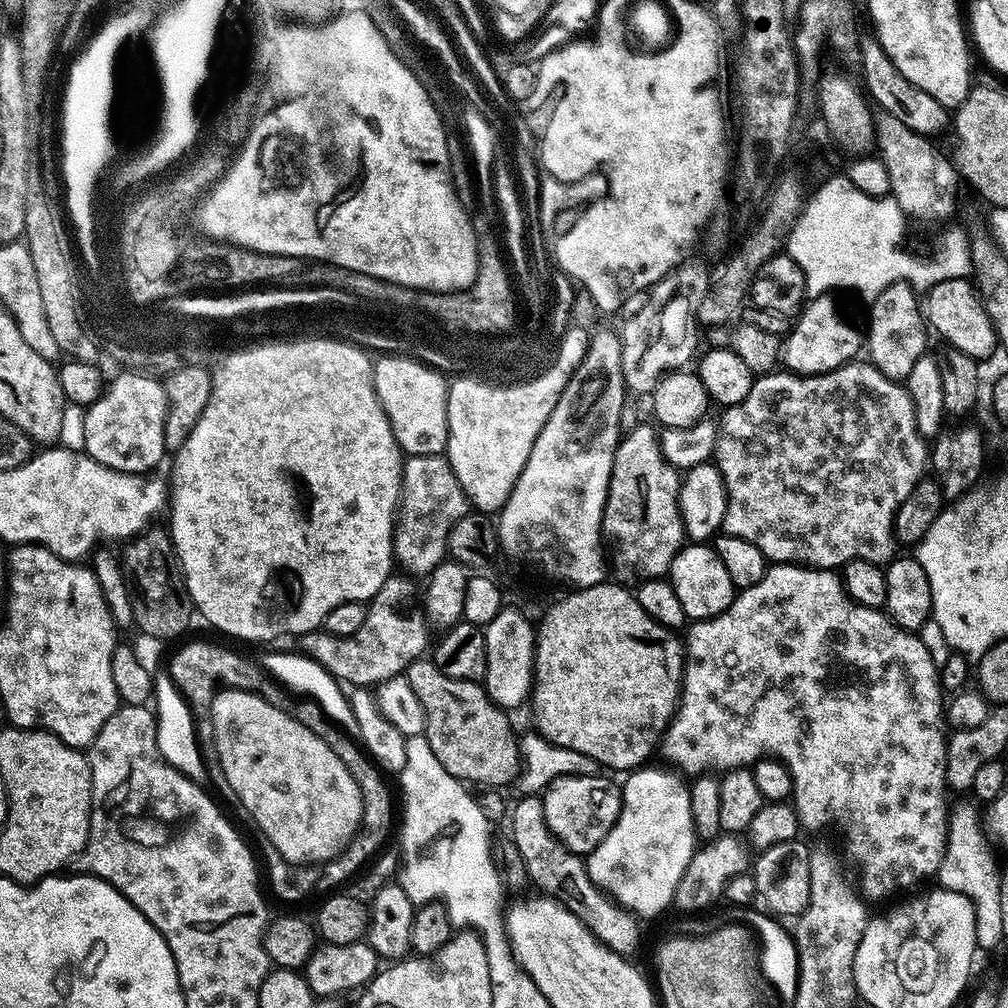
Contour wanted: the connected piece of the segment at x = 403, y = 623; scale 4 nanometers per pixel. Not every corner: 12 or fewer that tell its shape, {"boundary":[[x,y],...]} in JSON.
{"boundary":[[389,579],[355,636],[304,634],[336,680],[377,686],[425,655],[417,581]]}

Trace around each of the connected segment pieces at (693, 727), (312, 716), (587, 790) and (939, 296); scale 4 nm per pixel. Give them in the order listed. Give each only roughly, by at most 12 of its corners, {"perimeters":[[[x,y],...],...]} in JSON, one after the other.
{"perimeters":[[[778,563],[687,632],[658,745],[765,758],[865,901],[937,875],[931,650]],[[292,698],[286,710],[318,734],[360,788],[372,820],[372,848],[386,840],[392,796],[365,749],[315,700]],[[559,776],[542,794],[548,829],[579,856],[616,824],[621,787]],[[973,285],[927,289],[926,320],[948,348],[984,362],[996,331]]]}

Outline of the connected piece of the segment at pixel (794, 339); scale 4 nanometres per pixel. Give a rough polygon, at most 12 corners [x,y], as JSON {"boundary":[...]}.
{"boundary":[[831,295],[805,303],[782,344],[787,371],[817,376],[861,355]]}

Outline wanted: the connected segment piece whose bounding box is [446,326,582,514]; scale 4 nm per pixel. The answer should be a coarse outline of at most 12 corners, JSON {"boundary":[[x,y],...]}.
{"boundary":[[576,368],[501,392],[449,383],[446,455],[473,509],[496,514]]}

